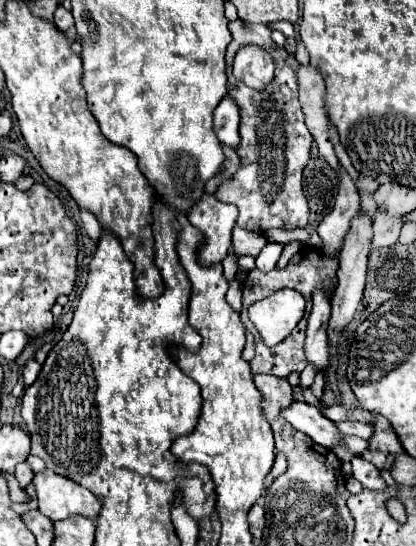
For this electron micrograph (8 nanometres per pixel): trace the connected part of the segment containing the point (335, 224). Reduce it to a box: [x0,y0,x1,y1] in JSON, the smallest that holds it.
[318,168,360,256]

